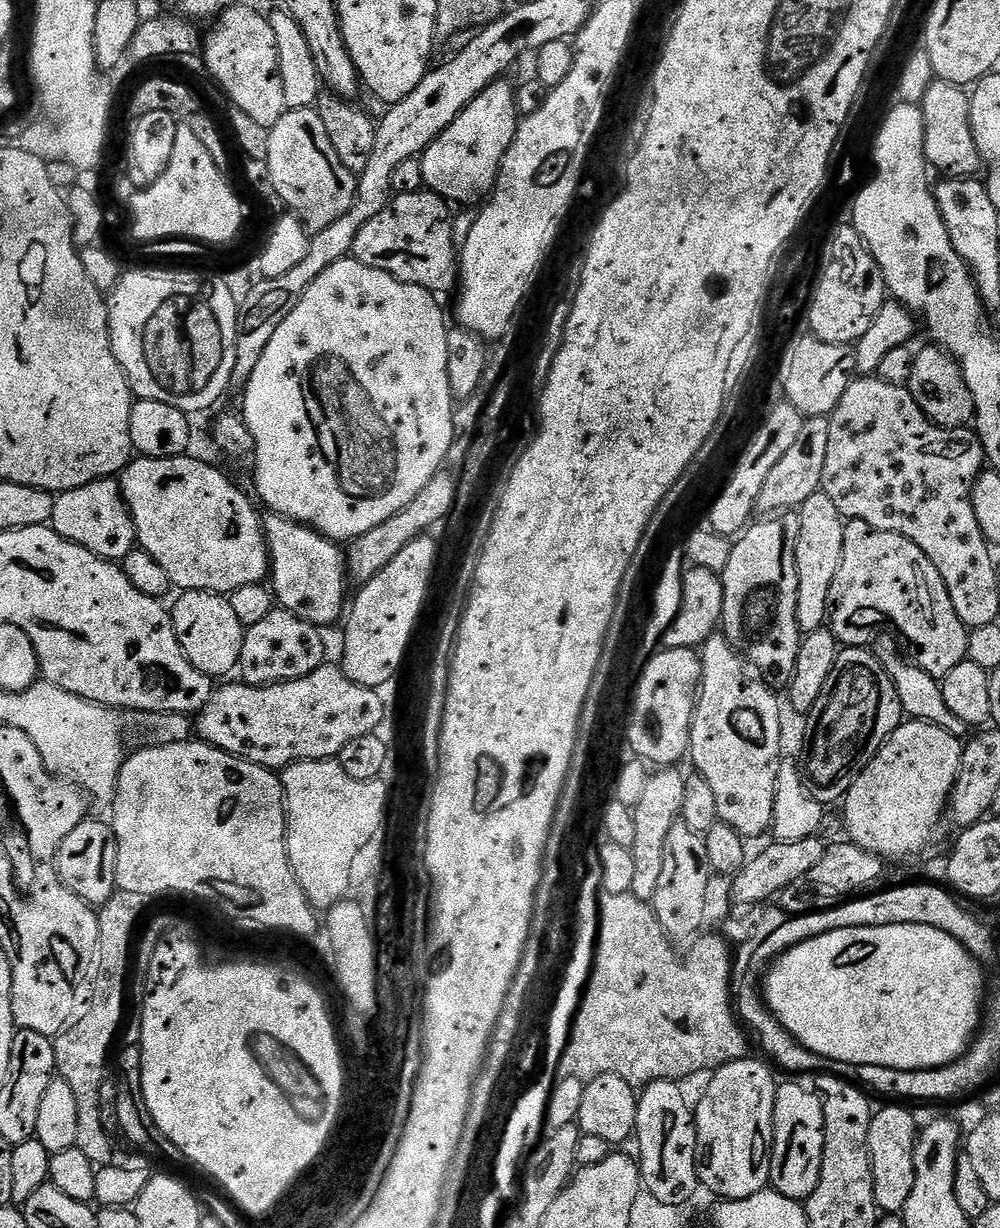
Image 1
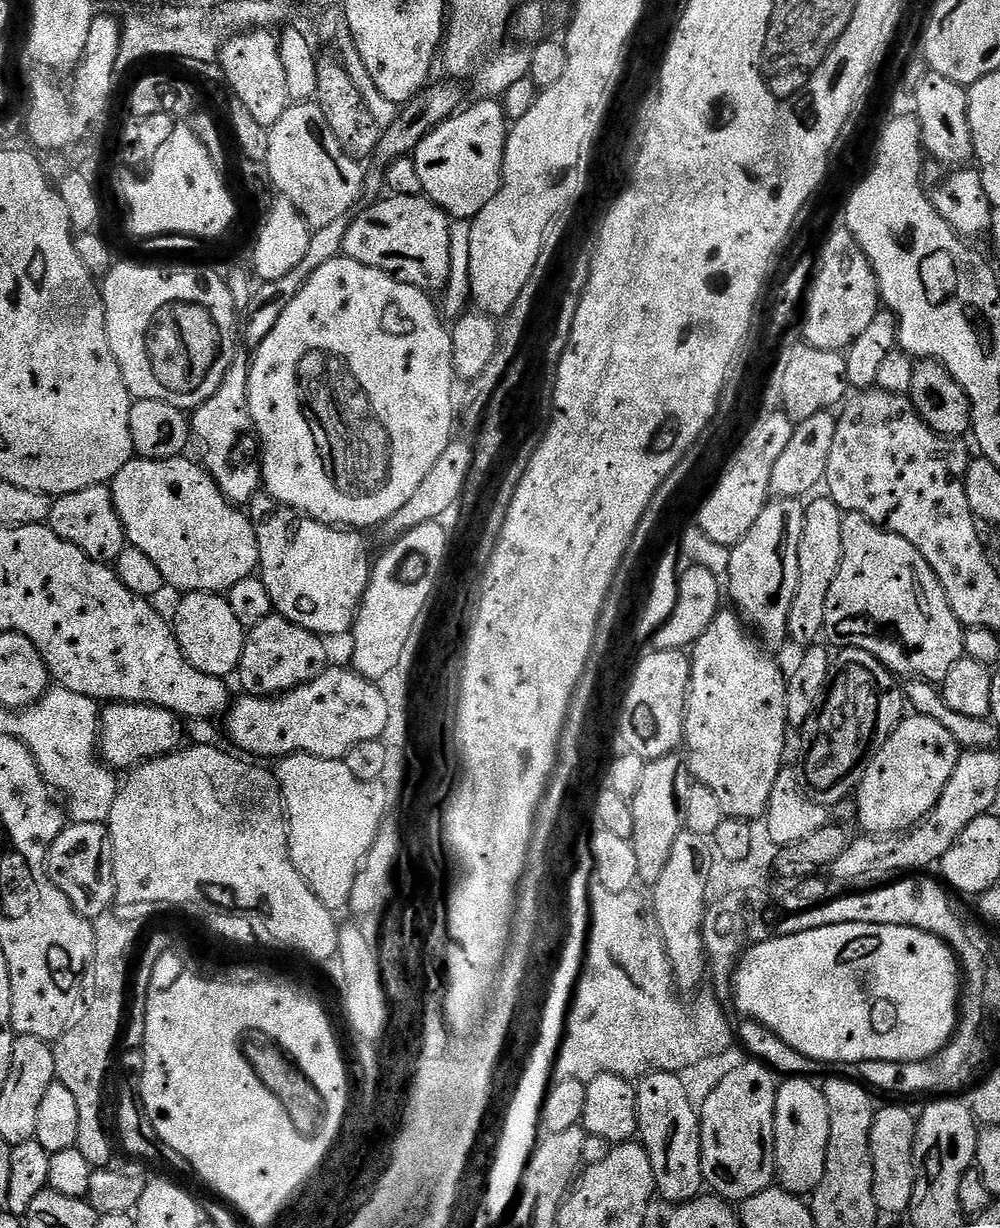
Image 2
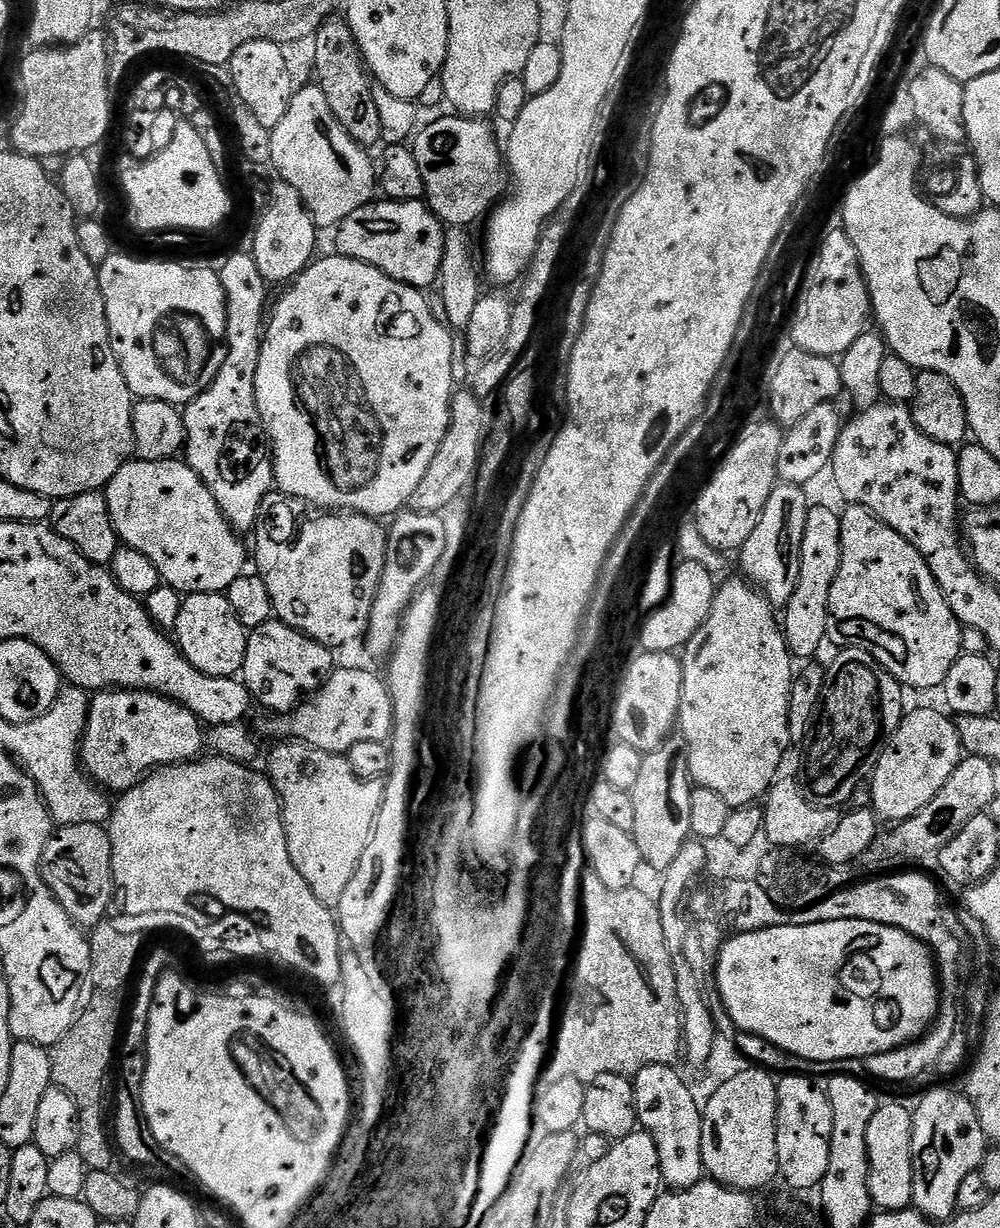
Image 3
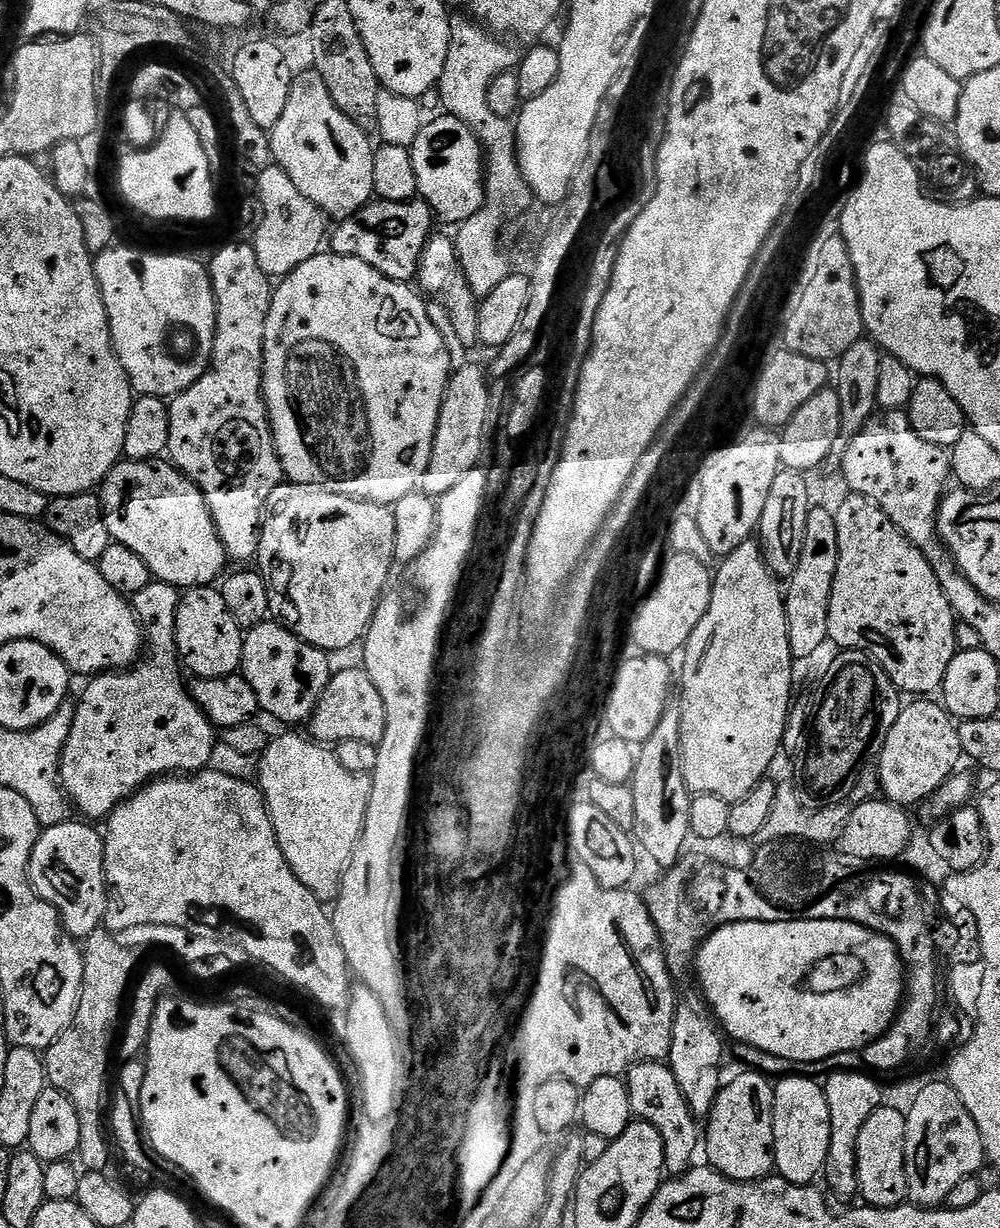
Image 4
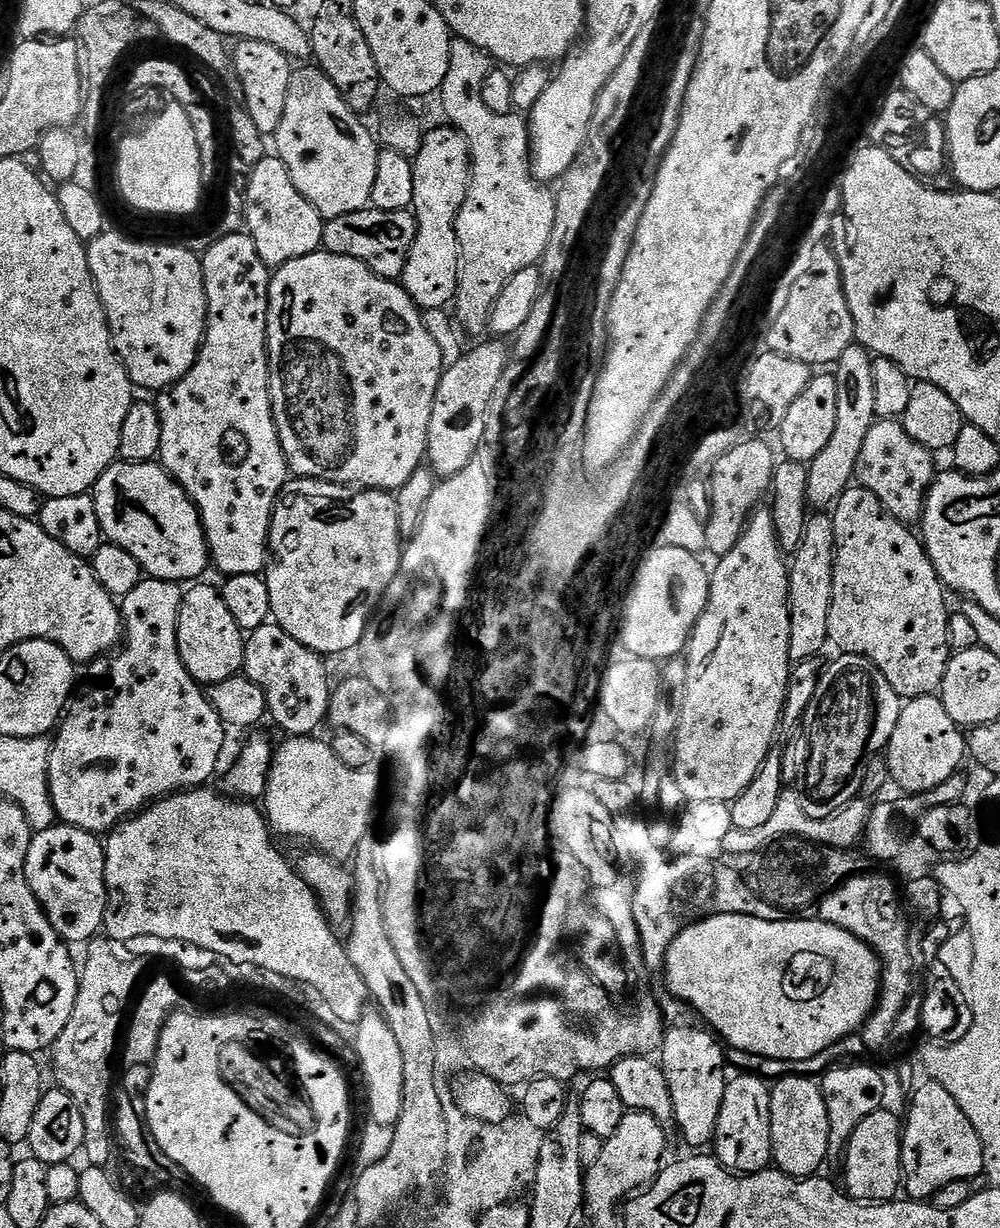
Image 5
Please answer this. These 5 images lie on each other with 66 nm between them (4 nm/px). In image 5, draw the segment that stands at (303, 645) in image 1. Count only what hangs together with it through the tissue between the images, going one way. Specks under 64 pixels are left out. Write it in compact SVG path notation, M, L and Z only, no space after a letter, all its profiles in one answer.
M269 622L247 633L244 642L244 667L243 675L250 678L258 686L262 686L262 692L266 694L268 703L268 716L289 737L312 736L315 728L322 725L328 718L328 699L332 697L332 688L328 684L328 668L325 657L321 653L302 646L286 630L282 630L279 624Z

